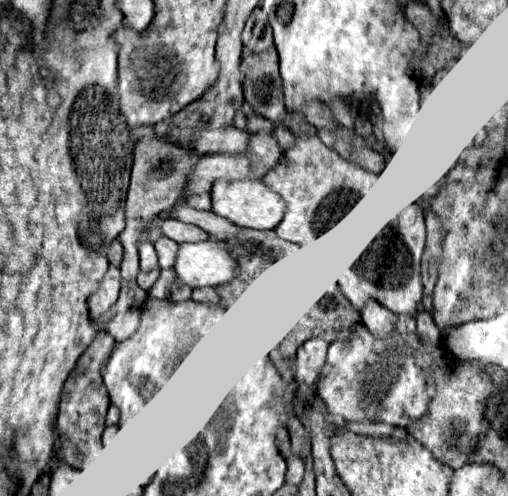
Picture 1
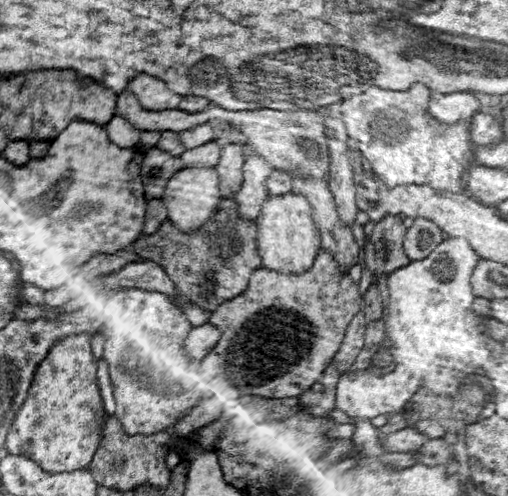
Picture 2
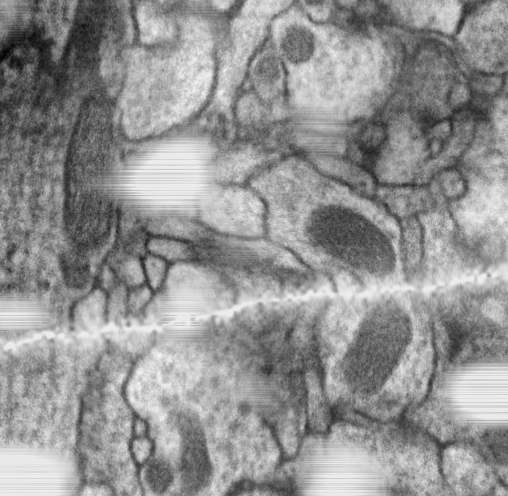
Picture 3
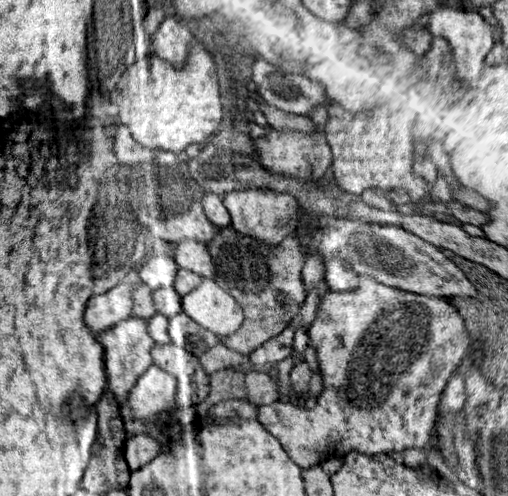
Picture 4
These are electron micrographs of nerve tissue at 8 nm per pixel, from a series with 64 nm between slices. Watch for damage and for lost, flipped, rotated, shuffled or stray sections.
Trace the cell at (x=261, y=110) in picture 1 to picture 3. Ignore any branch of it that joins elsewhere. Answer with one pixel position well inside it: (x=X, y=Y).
(x=251, y=111)

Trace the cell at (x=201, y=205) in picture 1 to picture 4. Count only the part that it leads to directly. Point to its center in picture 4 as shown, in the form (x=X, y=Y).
(x=216, y=211)

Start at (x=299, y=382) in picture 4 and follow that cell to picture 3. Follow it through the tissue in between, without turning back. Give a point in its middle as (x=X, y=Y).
(x=321, y=420)

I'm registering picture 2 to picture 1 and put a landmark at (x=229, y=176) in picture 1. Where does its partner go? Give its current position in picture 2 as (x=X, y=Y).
(x=312, y=211)

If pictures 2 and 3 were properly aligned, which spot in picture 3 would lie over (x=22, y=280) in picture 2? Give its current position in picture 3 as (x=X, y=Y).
(x=264, y=479)

